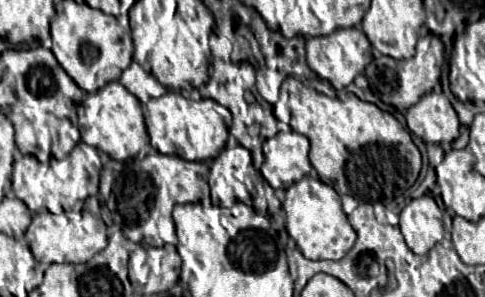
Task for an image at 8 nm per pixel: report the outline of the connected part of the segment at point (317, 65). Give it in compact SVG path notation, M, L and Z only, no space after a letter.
M336 29L326 37L310 37L306 41L306 61L320 79L330 81L336 89L348 87L356 75L360 75L372 61L372 45L360 29Z

